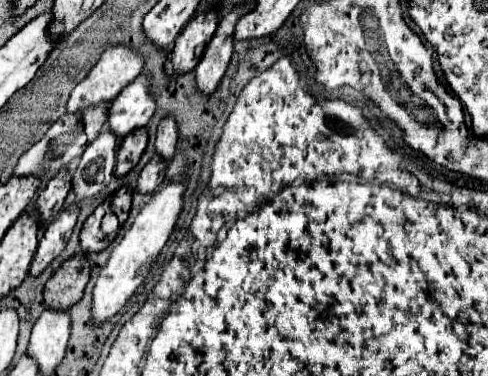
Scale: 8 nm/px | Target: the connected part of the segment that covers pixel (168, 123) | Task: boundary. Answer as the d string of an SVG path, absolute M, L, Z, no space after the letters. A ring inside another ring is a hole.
M164 119L158 125L158 133L156 133L156 155L168 163L176 153L176 141L178 141L176 121Z

